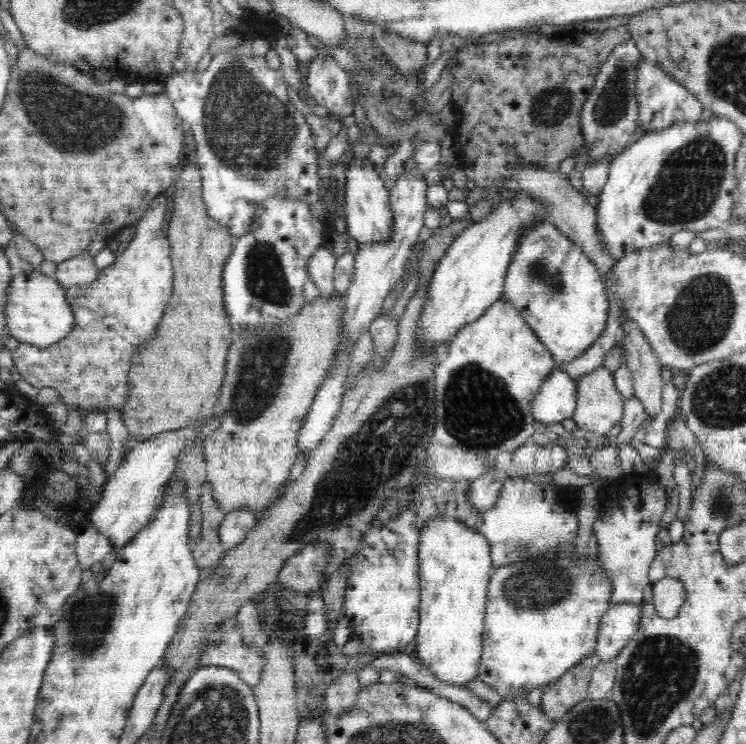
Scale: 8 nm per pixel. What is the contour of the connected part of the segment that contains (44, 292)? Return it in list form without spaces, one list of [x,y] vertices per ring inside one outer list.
[[[40,270],[16,275],[5,297],[7,335],[39,348],[61,342],[74,328],[74,312],[66,301],[66,290],[56,279],[43,275]]]

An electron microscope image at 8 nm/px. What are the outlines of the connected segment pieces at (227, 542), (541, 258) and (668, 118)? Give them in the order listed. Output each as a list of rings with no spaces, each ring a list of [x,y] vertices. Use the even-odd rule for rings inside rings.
[[[238,508],[228,512],[219,526],[220,542],[228,549],[242,544],[246,534],[254,528],[259,513],[247,508]]]
[[[550,221],[526,230],[505,275],[502,299],[522,312],[524,320],[552,354],[555,363],[572,362],[590,349],[606,330],[610,301],[596,265]]]
[[[642,59],[636,68],[636,92],[638,123],[644,127],[644,132],[662,130],[684,121],[696,122],[702,118],[703,104],[683,84],[649,60]]]

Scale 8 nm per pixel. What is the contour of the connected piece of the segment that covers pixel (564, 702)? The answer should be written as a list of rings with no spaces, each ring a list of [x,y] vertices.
[[[588,655],[556,682],[544,686],[540,708],[551,720],[565,716],[574,706],[589,699],[588,687],[596,658]]]

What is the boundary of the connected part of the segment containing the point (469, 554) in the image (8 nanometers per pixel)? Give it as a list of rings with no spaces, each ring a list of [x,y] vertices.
[[[439,514],[425,521],[418,540],[421,596],[419,627],[410,652],[416,653],[416,659],[428,667],[434,678],[460,687],[468,686],[470,682],[479,679],[487,590],[494,570],[488,541],[483,534],[472,530],[470,523],[458,522],[455,518]]]

